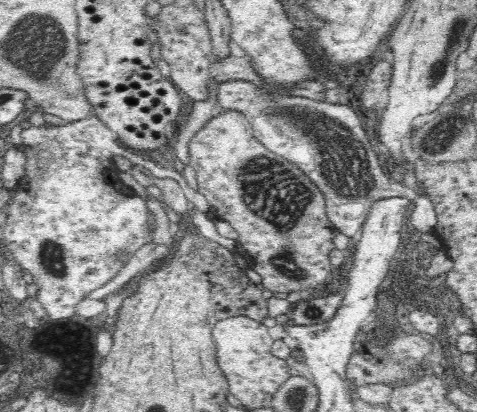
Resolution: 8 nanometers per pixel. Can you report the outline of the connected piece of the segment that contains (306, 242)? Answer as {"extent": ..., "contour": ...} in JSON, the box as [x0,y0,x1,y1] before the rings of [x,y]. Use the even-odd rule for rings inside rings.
{"extent":[188,109,337,300],"contour":[[[224,109],[218,116],[210,118],[192,136],[189,142],[188,164],[196,172],[198,192],[205,196],[212,211],[215,212],[213,218],[223,219],[229,222],[240,234],[240,239],[237,241],[238,248],[243,248],[243,250],[253,258],[251,262],[255,262],[255,264],[251,264],[251,268],[261,276],[262,283],[260,287],[262,289],[267,289],[267,291],[271,293],[285,292],[285,294],[299,290],[302,298],[305,300],[313,297],[313,294],[319,294],[319,292],[325,290],[325,281],[328,280],[331,273],[335,273],[328,255],[330,254],[330,250],[334,248],[333,243],[331,243],[331,238],[333,238],[333,232],[337,230],[335,230],[331,222],[329,222],[329,219],[327,219],[327,215],[325,215],[325,199],[323,198],[323,194],[321,194],[321,190],[319,190],[313,182],[309,182],[309,178],[307,178],[295,164],[291,164],[291,162],[287,162],[285,158],[281,158],[281,156],[269,152],[260,141],[257,141],[257,138],[255,138],[255,135],[252,133],[251,123],[242,112]]]}

